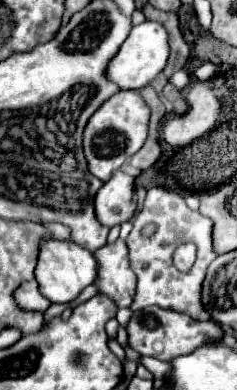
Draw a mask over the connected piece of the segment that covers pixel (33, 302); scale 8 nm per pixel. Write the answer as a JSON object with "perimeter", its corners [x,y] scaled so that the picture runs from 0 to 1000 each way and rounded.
{"perimeter":[[[101,721],[68,746],[68,772],[110,797],[194,797],[211,772],[169,756],[152,721]]]}

